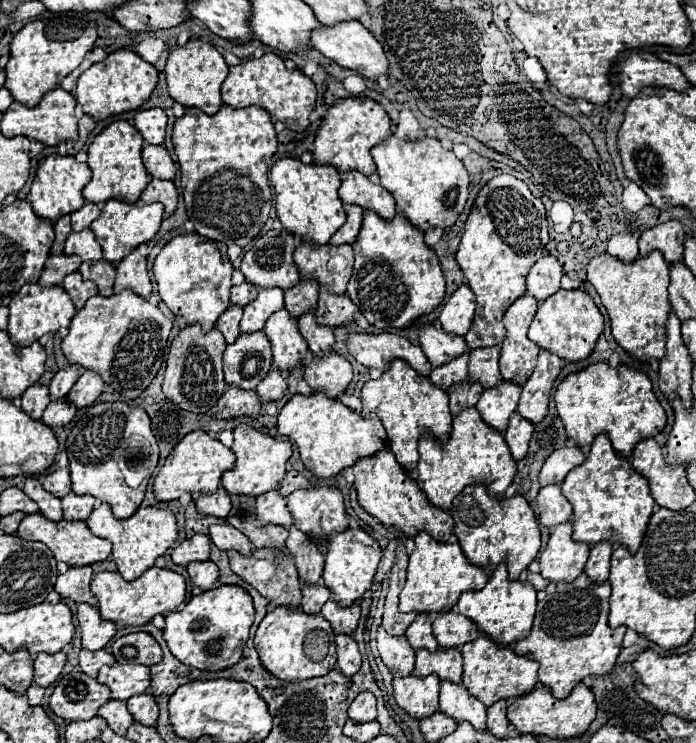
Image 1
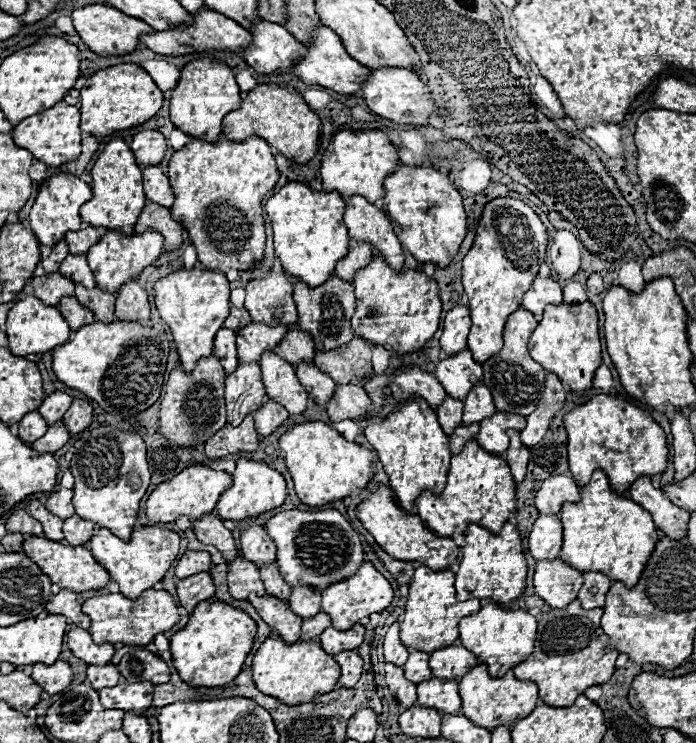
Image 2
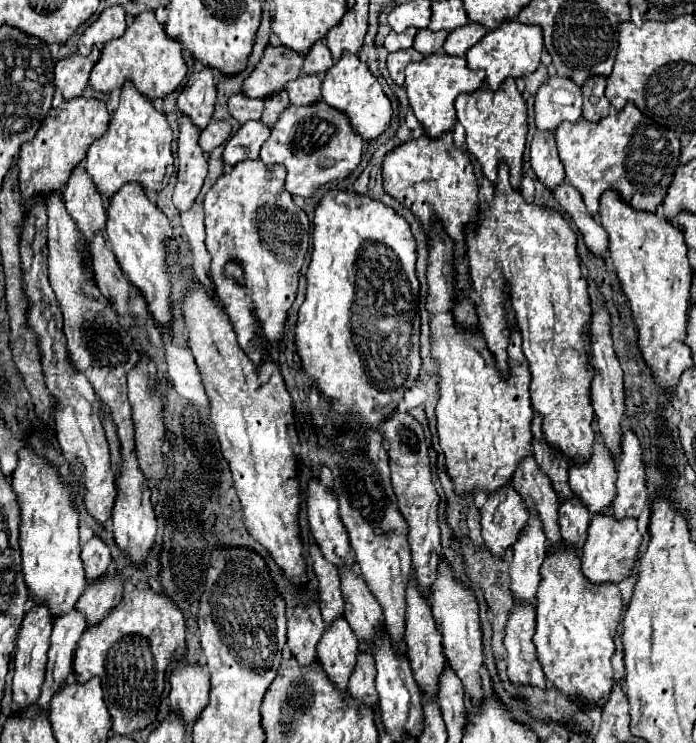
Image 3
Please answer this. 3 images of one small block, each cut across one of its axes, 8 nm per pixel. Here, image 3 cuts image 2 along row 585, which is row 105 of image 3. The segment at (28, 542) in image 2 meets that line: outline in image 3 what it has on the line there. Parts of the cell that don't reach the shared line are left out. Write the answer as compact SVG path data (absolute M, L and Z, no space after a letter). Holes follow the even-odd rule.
M78 96L74 100L62 100L60 106L52 108L42 122L42 128L38 128L34 140L22 144L18 154L18 170L20 170L20 190L22 190L22 202L24 208L32 202L32 198L38 194L50 194L54 190L62 190L66 186L68 176L72 174L72 168L86 158L86 150L90 144L100 138L106 132L110 114L106 110L106 102L98 98L84 98Z

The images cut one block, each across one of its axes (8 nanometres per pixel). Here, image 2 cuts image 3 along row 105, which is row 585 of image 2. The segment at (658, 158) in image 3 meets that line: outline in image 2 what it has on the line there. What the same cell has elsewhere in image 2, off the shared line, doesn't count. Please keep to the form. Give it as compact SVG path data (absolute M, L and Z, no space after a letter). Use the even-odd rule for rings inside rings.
M594 470L590 482L582 486L578 502L562 504L560 520L564 526L562 560L580 572L604 572L610 580L626 582L626 586L634 586L638 582L650 552L658 542L658 530L650 512L640 508L634 500L614 494L602 470Z

